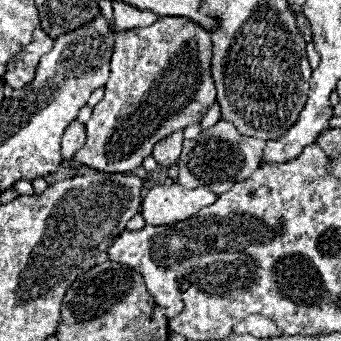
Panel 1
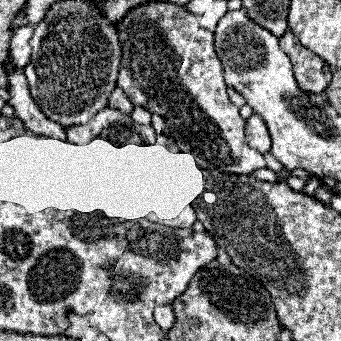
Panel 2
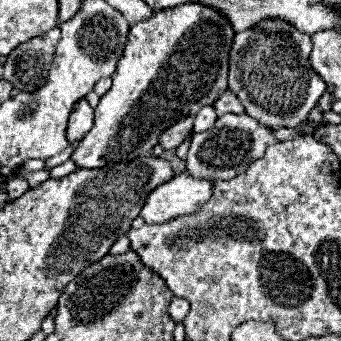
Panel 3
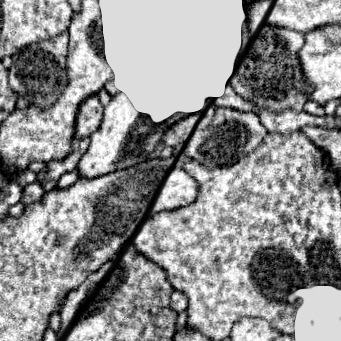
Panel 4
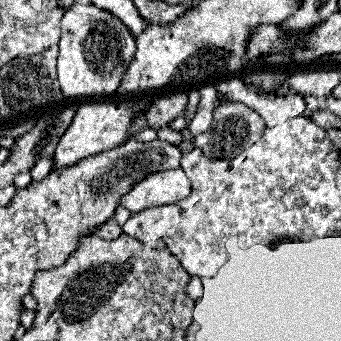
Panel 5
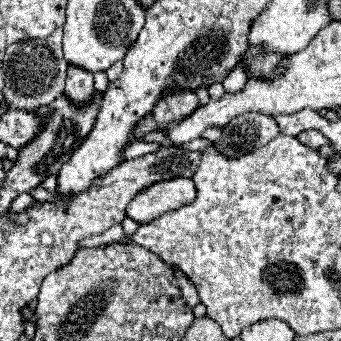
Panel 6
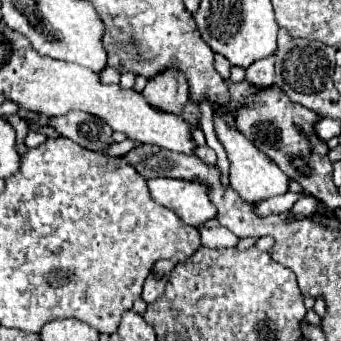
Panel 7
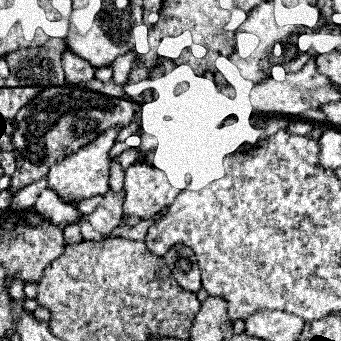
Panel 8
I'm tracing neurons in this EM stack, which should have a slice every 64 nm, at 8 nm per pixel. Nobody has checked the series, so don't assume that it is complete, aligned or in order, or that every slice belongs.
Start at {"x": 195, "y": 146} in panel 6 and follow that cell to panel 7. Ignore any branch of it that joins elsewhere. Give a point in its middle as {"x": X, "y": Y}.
{"x": 117, "y": 150}

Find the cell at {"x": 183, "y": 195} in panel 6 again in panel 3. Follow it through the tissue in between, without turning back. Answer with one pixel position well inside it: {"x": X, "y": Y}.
{"x": 180, "y": 196}

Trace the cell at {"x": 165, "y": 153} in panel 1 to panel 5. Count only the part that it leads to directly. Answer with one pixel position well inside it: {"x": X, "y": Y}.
{"x": 160, "y": 116}

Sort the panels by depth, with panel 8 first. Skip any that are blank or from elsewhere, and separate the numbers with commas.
8, 7, 6, 5, 4, 3, 2, 1

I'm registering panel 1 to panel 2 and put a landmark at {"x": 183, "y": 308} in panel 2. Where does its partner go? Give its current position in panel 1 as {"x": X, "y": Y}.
{"x": 148, "y": 306}

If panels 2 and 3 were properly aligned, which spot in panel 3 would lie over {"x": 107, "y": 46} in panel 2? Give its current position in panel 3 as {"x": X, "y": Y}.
{"x": 236, "y": 53}

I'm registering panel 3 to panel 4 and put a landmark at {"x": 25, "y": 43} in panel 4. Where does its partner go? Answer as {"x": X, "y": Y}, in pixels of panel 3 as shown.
{"x": 19, "y": 40}

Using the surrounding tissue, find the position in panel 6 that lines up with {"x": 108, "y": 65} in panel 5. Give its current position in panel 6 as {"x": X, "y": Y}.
{"x": 112, "y": 42}

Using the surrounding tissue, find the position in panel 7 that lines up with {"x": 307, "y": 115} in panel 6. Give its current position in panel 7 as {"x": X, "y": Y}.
{"x": 33, "y": 115}

